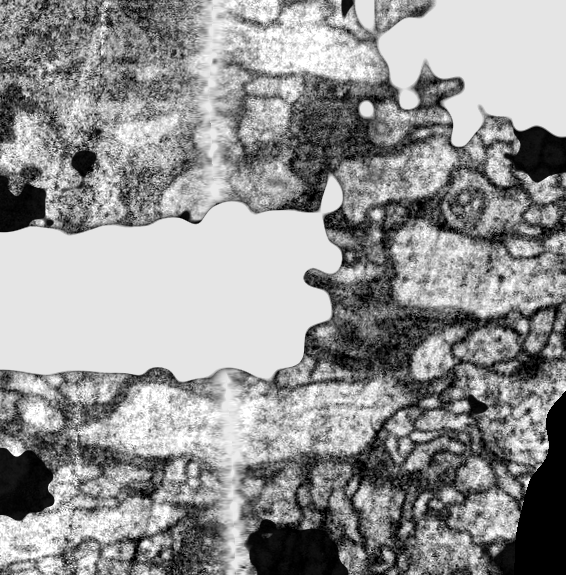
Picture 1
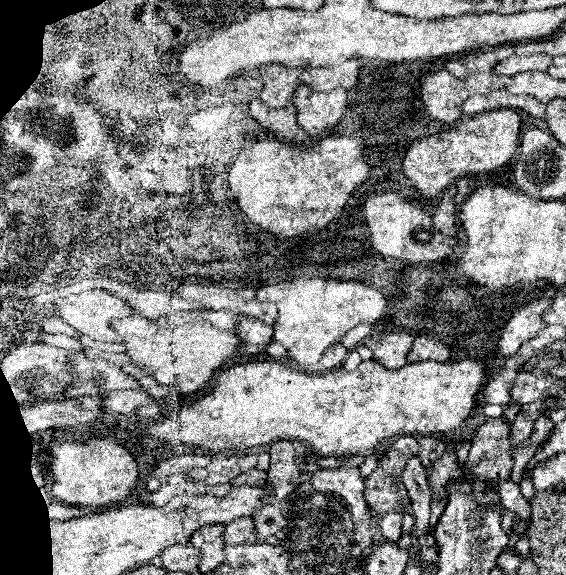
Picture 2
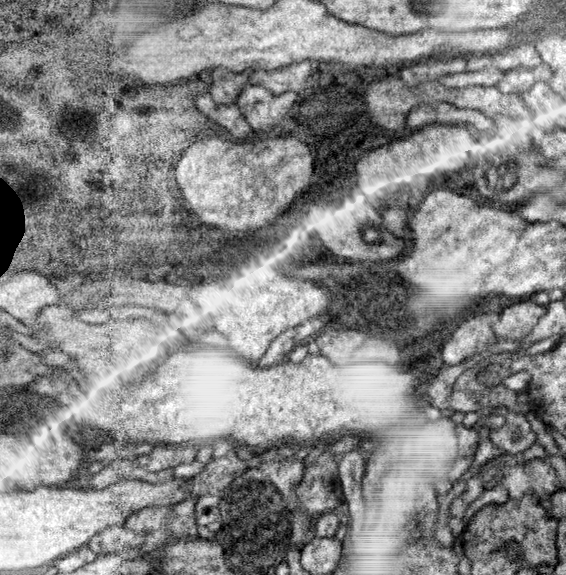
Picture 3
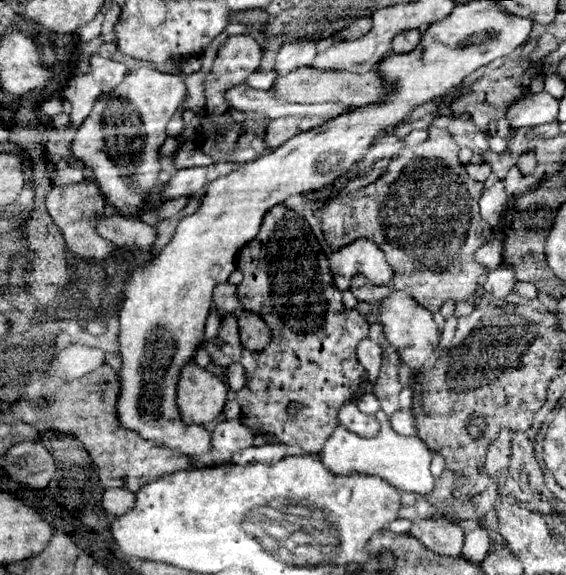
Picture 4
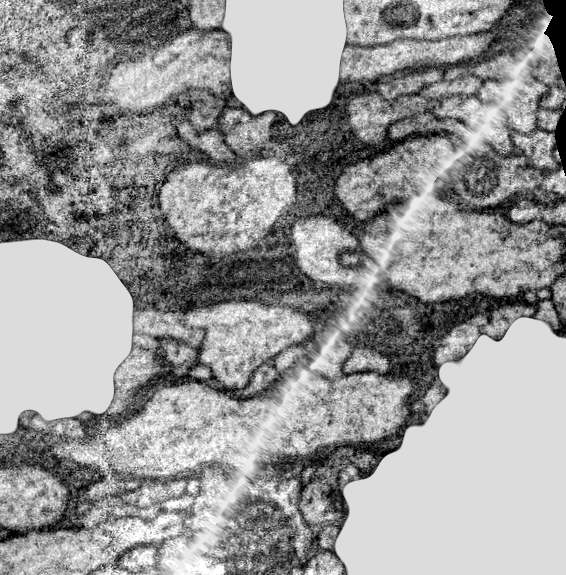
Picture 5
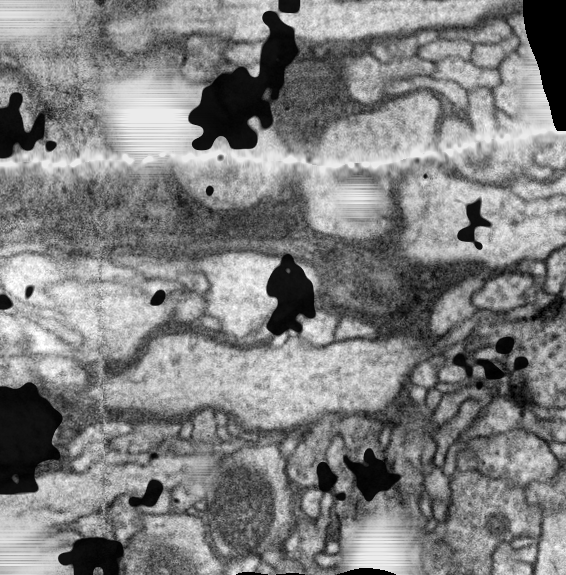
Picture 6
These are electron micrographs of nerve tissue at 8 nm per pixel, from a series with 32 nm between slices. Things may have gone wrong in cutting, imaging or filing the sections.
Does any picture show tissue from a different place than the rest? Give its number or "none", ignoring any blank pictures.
4

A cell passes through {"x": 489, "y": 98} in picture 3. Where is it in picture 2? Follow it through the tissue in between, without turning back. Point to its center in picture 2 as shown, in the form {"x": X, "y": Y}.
{"x": 544, "y": 87}

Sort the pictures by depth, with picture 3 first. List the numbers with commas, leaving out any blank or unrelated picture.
3, 5, 2, 6, 1

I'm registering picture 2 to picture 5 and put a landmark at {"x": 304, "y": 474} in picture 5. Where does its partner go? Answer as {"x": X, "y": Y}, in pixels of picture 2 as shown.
{"x": 367, "y": 463}

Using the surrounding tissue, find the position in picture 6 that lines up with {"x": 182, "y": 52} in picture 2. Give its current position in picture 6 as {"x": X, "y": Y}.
{"x": 105, "y": 22}

